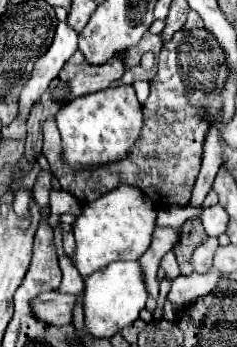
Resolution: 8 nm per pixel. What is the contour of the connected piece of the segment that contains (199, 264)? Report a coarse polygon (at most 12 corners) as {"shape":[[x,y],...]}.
{"shape":[[217,237],[201,243],[191,257],[193,271],[203,275],[219,247]]}

